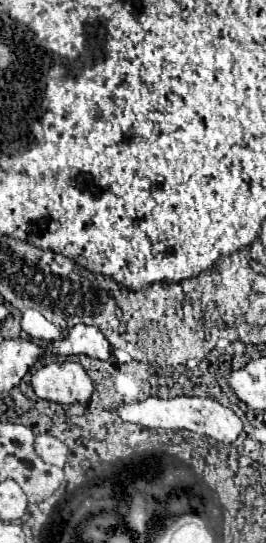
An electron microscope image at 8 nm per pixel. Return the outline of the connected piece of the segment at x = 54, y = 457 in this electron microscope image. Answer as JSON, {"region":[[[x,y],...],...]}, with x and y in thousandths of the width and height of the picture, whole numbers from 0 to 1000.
{"region":[[[147,799],[132,807],[132,832],[177,851],[177,855],[199,855],[199,858],[222,858],[237,862],[244,847],[252,847],[252,821],[214,810],[207,803],[184,803],[184,799]]]}

